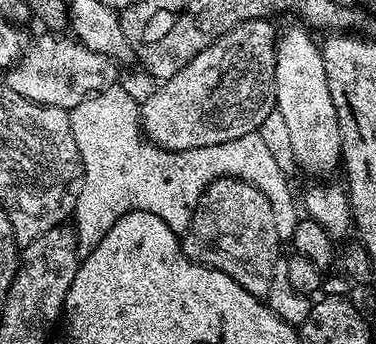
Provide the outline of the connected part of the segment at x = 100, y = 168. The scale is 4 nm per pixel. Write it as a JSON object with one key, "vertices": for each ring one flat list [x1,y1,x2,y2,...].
{"vertices":[[114,85,69,112,69,120,75,125,89,123,89,131,82,130,77,141,82,176,71,226,77,232,78,256,89,255,91,249,103,241,107,229,111,229,119,217,132,211,155,213,155,217,162,219,172,231,185,232,205,187,217,179,242,179,255,185,255,189,271,201,279,237,282,241,292,240,299,220,299,203,293,200,285,171,273,156,264,134,235,137,235,141,203,145,199,149,168,151,145,138,141,130,141,116,136,110,101,111,97,115,97,102,125,103,128,99,129,95,121,85]]}

